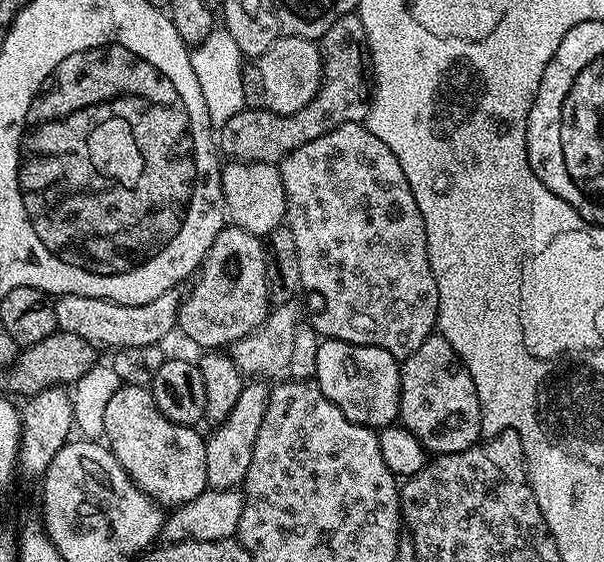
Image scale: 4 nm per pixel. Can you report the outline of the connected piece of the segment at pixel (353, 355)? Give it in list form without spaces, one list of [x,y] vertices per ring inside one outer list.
[[[323,340],[316,351],[316,375],[313,380],[320,387],[320,391],[336,407],[340,407],[342,414],[352,423],[371,427],[386,427],[390,420],[398,417],[398,396],[402,386],[399,358],[388,351],[371,345],[353,345],[347,341]]]

